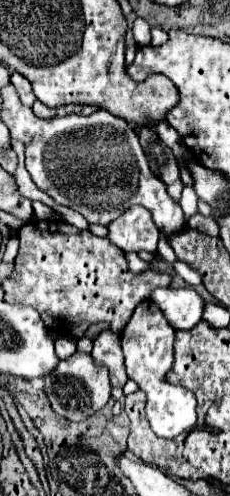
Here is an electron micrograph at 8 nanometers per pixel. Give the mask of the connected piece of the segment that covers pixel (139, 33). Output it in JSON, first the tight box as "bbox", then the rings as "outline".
{"bbox":[133,19,151,45],"outline":[[[137,19],[133,23],[133,37],[139,45],[151,45],[151,27],[145,19]]]}

